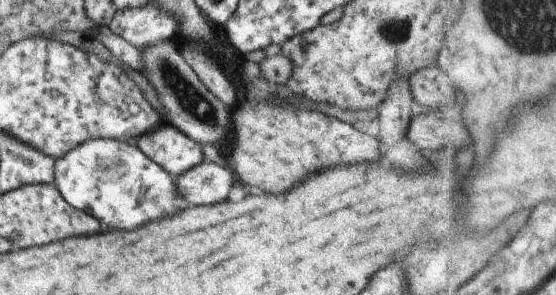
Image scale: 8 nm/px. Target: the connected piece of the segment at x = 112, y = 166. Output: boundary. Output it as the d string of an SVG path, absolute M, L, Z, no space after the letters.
M91 139L55 161L54 187L71 207L93 215L109 227L137 229L159 217L177 215L188 204L179 195L175 177L148 159L128 141Z

